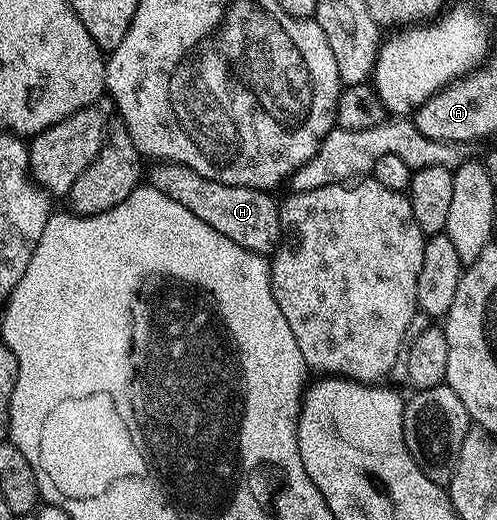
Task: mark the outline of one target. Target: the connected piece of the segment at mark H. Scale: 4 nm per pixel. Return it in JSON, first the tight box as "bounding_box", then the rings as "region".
{"bounding_box":[150,162,280,254],"region":[[[160,162],[155,167],[150,180],[151,187],[162,190],[166,198],[174,198],[178,206],[186,206],[190,214],[202,218],[202,222],[206,222],[220,234],[226,234],[230,242],[238,242],[239,248],[261,254],[275,253],[280,242],[280,204],[272,201],[267,191],[230,186],[217,180],[202,178],[198,170],[190,170],[190,166],[182,163]]]}

